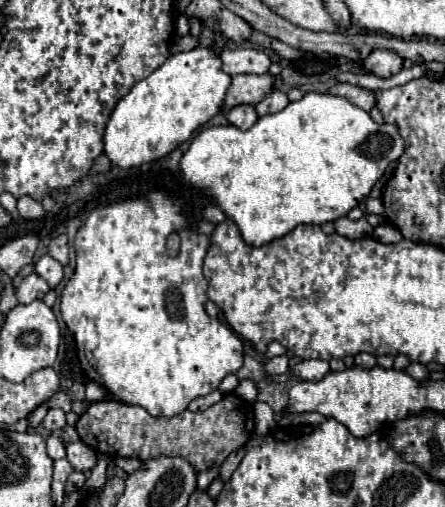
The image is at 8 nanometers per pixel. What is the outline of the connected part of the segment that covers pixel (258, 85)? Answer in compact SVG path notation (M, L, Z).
M238 74L232 76L232 84L226 92L222 110L230 110L240 104L258 104L270 90L272 90L274 78L270 74L262 76L250 76L250 74Z

